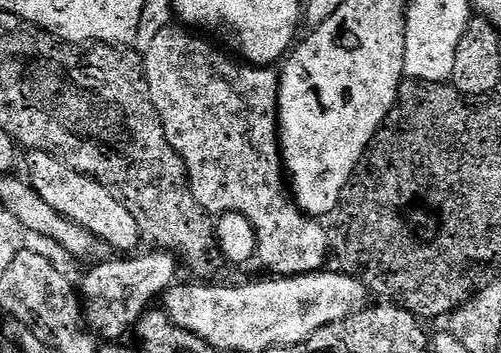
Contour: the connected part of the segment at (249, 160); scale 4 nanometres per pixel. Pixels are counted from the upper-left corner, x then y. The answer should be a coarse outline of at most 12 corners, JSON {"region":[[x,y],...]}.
{"region":[[185,27],[147,62],[158,123],[211,217],[254,227],[282,278],[328,260],[278,197],[279,73]]}

